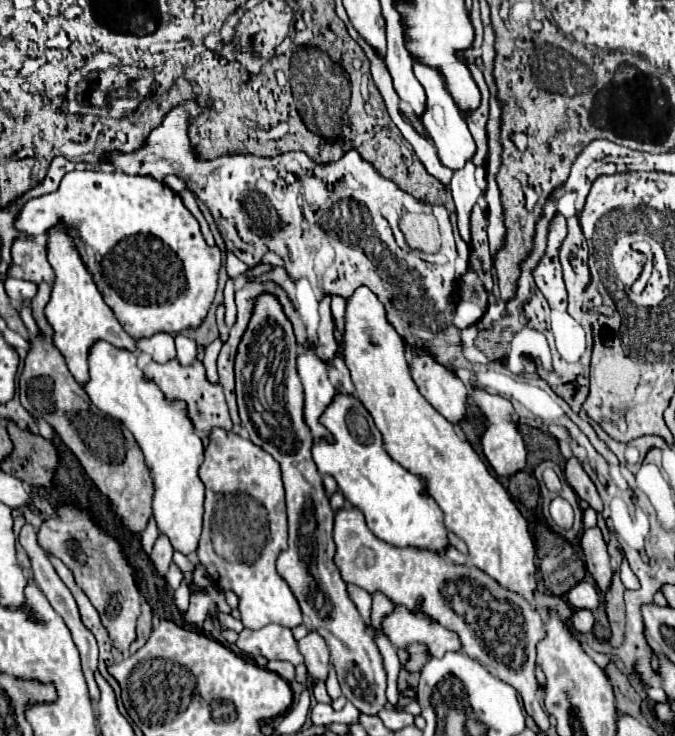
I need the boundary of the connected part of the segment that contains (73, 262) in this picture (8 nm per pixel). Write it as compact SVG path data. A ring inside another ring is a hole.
M58 220L58 224L46 232L46 250L48 250L48 262L50 262L56 278L52 282L52 294L44 308L44 316L46 316L48 324L52 326L54 348L64 356L66 366L72 372L72 376L80 384L84 384L88 380L86 358L88 358L88 348L92 342L106 340L106 342L112 342L114 346L126 348L126 350L134 350L136 342L132 336L128 336L128 332L124 332L122 324L116 320L116 314L112 312L112 308L108 308L104 298L100 296L100 292L92 280L92 274L88 272L64 220Z

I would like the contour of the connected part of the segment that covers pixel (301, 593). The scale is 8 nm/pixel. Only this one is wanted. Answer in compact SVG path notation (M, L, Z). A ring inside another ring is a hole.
M268 292L260 294L254 302L248 328L234 358L238 412L242 422L250 430L250 440L256 446L264 448L268 454L272 454L282 468L290 538L288 548L282 550L278 556L276 570L292 588L292 594L298 600L304 618L328 642L330 660L336 668L342 694L362 714L376 716L388 702L386 672L378 646L374 644L374 638L366 632L366 624L362 622L358 608L350 600L346 582L340 580L340 570L332 560L332 556L336 554L336 544L332 540L334 510L328 504L322 476L310 454L312 434L308 432L308 424L304 424L304 390L296 376L296 350L298 344L292 322L284 314L282 304L276 296ZM258 422L262 422L264 428L270 432L260 432L256 428Z

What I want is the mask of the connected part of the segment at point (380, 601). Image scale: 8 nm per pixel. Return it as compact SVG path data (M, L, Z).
M376 592L374 596L374 602L372 602L372 626L374 628L380 628L380 620L384 614L390 614L392 608L394 608L394 602L390 602L384 594Z

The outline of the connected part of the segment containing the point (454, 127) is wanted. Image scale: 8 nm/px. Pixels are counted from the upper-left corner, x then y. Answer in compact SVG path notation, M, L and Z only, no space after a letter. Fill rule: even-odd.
M414 60L412 70L426 92L426 106L424 106L420 120L436 148L438 160L442 166L446 166L450 170L460 170L466 164L466 160L472 158L472 154L476 150L476 144L466 126L466 120L460 116L460 110L456 108L456 104L452 104L452 96L448 96L448 90L444 88L444 80L440 80L440 72L436 72L434 68L428 68L426 64L420 64L420 60Z

